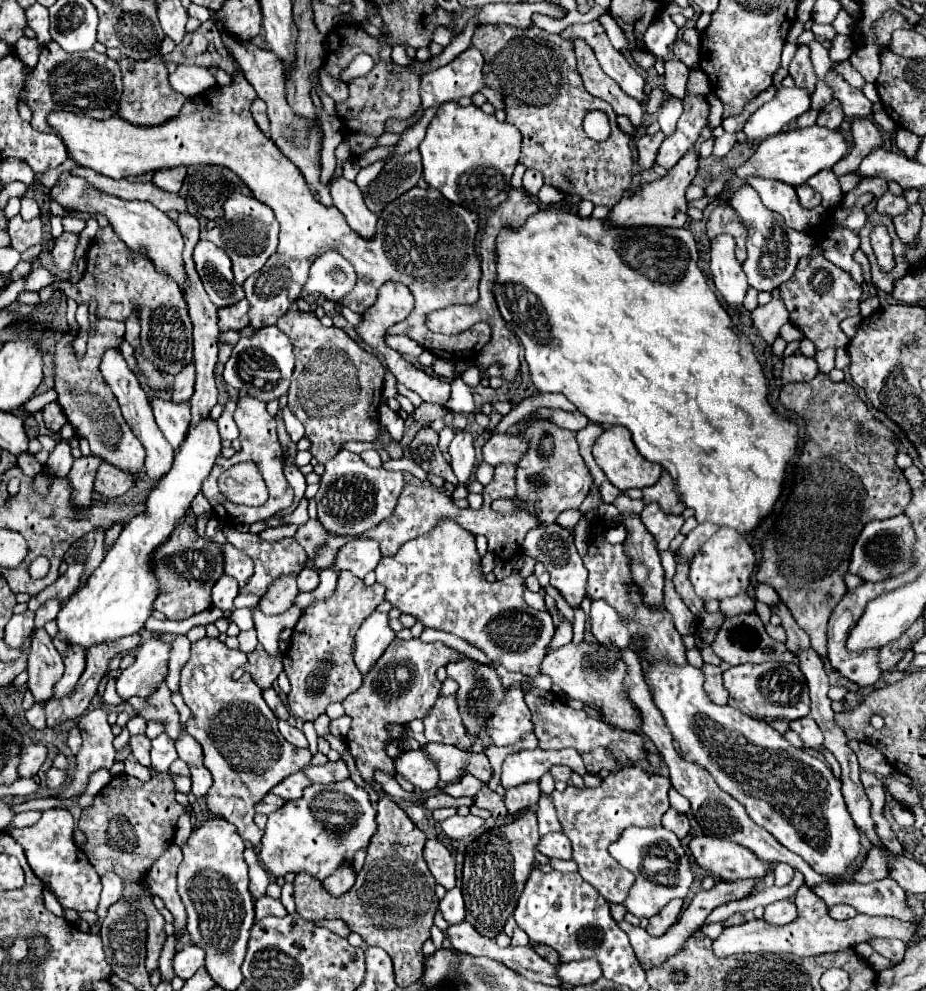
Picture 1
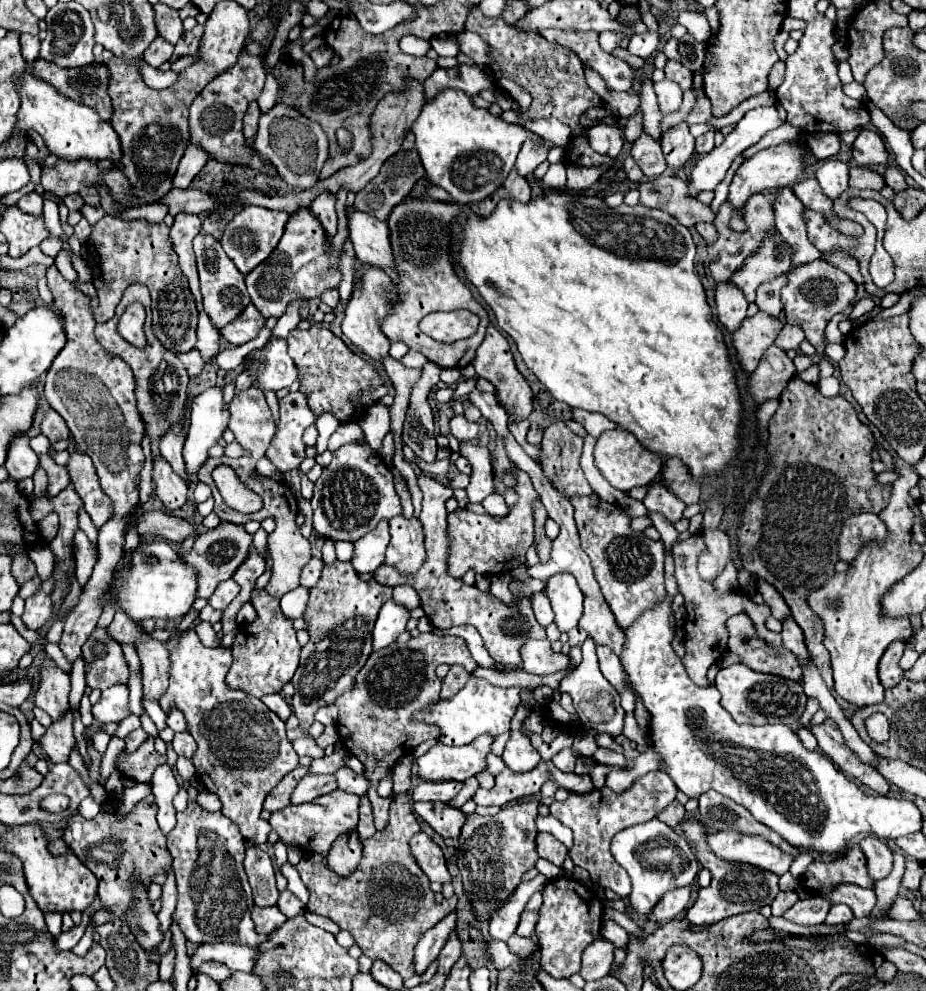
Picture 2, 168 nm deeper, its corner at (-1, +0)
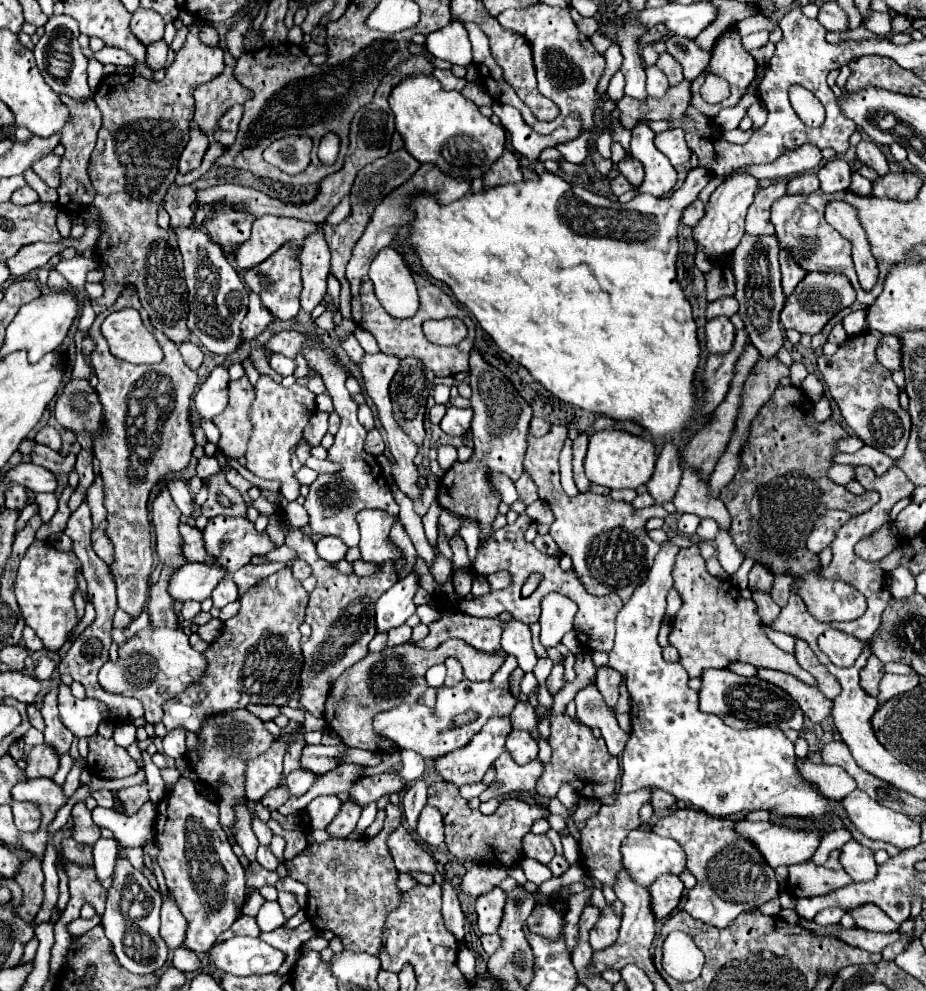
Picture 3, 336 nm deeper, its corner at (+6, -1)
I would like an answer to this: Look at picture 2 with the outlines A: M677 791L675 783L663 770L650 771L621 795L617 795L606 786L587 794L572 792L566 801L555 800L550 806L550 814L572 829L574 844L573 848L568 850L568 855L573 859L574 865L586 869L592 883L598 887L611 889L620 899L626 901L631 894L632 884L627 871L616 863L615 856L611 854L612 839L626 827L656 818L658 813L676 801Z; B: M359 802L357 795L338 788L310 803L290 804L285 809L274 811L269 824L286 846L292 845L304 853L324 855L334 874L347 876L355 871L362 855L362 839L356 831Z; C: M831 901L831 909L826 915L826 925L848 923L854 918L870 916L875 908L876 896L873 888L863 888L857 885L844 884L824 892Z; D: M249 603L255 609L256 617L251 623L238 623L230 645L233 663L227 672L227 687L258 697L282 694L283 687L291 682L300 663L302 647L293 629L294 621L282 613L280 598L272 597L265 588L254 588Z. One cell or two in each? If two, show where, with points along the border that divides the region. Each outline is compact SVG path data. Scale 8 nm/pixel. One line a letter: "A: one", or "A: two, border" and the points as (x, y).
A: one
B: two, border (355, 830), (352, 829), (342, 833), (330, 845), (327, 856)
C: two, border (832, 905), (835, 903), (846, 904), (854, 917)
D: one

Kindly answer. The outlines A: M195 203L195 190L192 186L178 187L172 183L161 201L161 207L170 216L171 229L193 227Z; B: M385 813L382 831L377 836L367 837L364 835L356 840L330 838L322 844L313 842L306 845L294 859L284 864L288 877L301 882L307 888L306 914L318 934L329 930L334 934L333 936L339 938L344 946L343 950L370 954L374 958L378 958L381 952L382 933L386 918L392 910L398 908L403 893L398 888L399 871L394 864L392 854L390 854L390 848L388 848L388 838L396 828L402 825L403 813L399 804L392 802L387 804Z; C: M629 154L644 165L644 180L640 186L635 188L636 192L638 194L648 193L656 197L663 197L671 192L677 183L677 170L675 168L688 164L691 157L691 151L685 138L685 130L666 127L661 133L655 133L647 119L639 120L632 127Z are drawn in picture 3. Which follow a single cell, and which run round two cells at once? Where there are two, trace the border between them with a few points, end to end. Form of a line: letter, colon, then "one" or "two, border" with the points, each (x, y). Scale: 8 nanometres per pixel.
A: one
B: one
C: two, border (655, 133), (654, 146), (675, 167)

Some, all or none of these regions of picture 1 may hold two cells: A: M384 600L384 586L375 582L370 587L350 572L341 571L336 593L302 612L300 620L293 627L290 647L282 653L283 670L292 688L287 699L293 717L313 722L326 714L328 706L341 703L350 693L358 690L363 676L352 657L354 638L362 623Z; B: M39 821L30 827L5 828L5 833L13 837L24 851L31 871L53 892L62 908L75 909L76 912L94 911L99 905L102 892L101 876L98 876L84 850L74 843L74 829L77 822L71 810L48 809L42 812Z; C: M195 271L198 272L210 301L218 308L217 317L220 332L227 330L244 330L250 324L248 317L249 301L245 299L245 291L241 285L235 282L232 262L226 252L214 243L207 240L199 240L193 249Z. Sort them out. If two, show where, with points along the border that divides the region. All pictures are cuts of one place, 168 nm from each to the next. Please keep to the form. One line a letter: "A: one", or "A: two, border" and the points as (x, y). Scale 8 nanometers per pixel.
A: one
B: one
C: two, border (244, 298), (242, 297), (232, 305), (218, 308)

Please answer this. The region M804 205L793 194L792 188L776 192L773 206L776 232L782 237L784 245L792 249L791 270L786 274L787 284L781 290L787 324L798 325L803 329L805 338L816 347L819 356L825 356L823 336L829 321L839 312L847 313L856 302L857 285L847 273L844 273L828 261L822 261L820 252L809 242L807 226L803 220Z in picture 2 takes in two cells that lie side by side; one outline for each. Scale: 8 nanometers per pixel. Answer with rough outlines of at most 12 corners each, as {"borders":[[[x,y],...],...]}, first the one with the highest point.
{"borders":[[[776,192],[775,231],[792,249],[792,268],[820,259],[809,242],[803,203]],[[821,258],[791,268],[786,322],[825,356],[825,327],[856,302],[857,285]]]}

